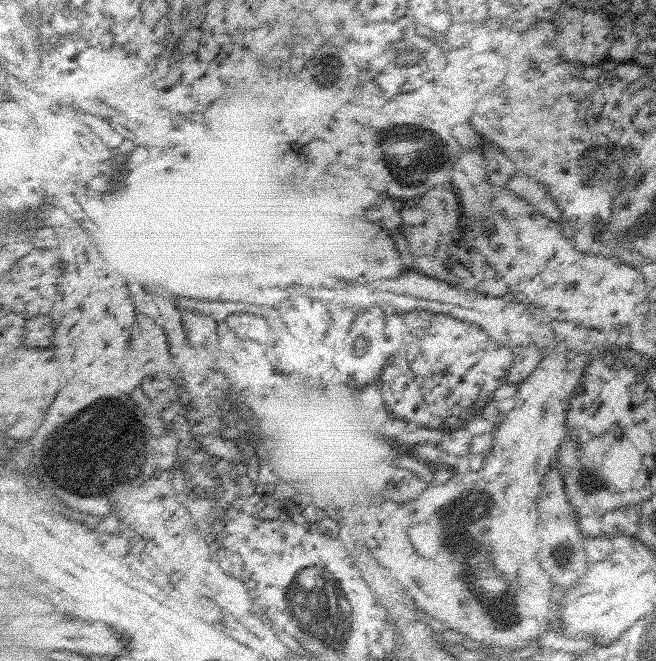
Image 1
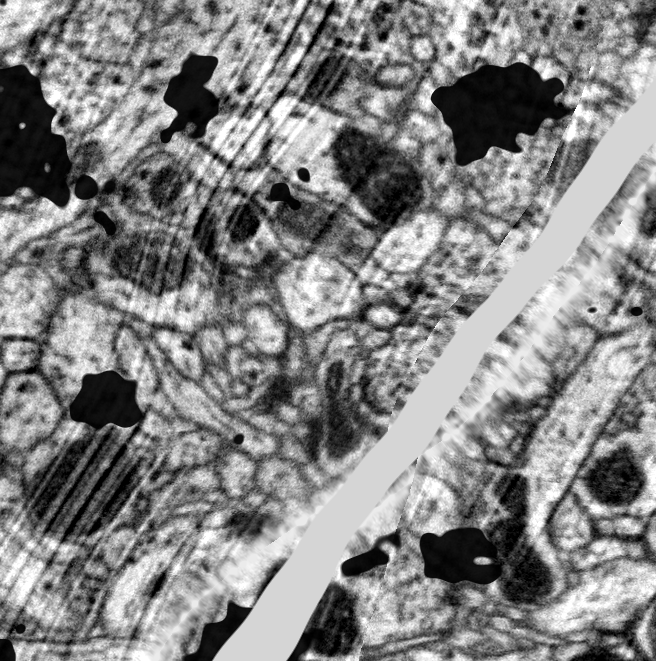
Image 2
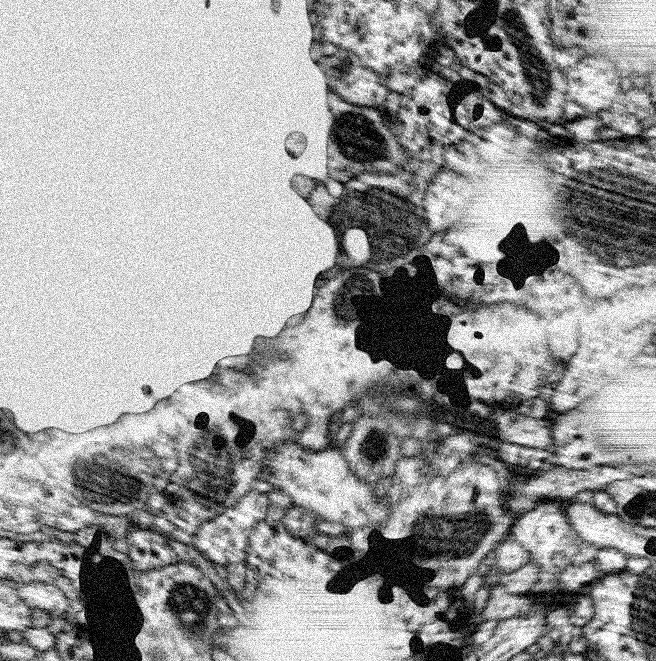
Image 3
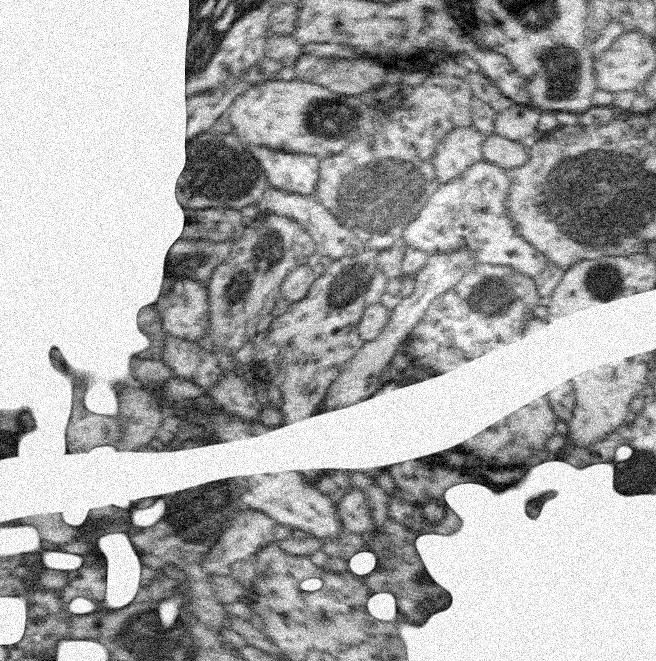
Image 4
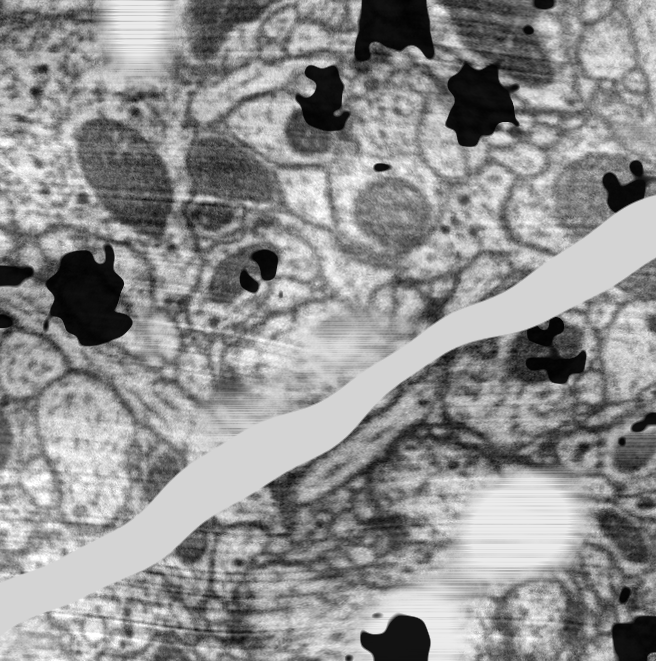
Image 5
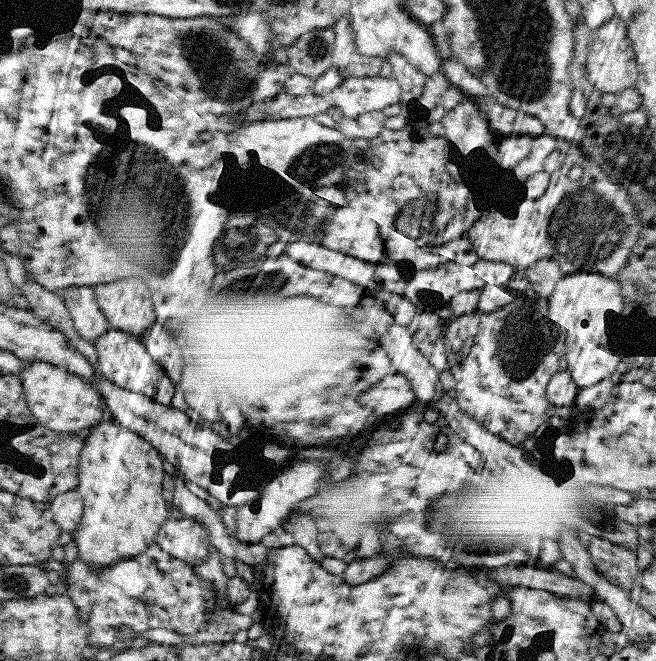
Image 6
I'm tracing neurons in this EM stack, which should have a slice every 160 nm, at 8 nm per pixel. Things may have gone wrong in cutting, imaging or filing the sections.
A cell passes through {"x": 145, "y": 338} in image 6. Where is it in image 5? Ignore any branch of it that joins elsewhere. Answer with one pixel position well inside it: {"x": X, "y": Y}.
{"x": 162, "y": 333}

